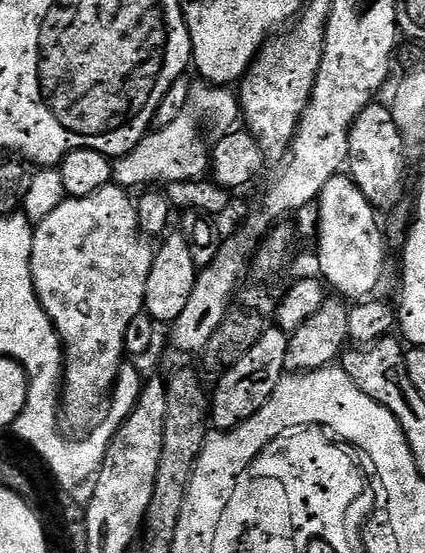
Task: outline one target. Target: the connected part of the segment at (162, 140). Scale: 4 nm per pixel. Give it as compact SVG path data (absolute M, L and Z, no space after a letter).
M208 82L194 83L187 106L183 106L183 114L171 122L171 126L163 126L150 131L129 151L126 156L113 160L113 183L126 190L140 189L142 186L153 186L156 180L165 180L166 185L184 180L200 180L210 171L211 148L201 137L201 123L210 120L220 130L229 130L239 120L239 100L233 96L228 87Z

